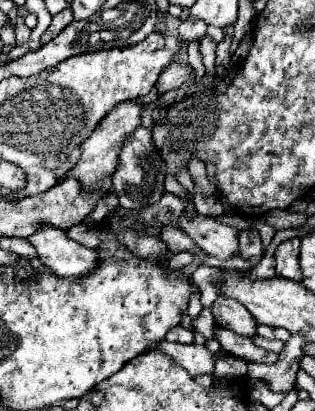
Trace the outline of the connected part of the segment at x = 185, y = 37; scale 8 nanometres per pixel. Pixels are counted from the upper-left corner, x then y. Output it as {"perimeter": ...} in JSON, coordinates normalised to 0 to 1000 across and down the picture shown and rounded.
{"perimeter":[[[578,49],[565,78],[571,78],[578,102],[603,102],[603,97],[641,92],[654,83],[654,58],[635,49]]]}

